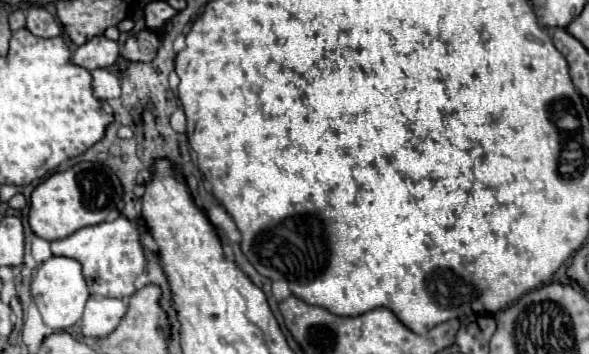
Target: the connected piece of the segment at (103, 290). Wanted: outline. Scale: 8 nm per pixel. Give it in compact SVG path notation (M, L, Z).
M124 216L114 222L96 224L92 228L80 228L64 240L54 240L50 244L54 256L74 258L82 264L82 274L88 284L90 296L110 296L110 298L128 298L134 294L134 280L146 268L146 258L138 242L138 228Z

